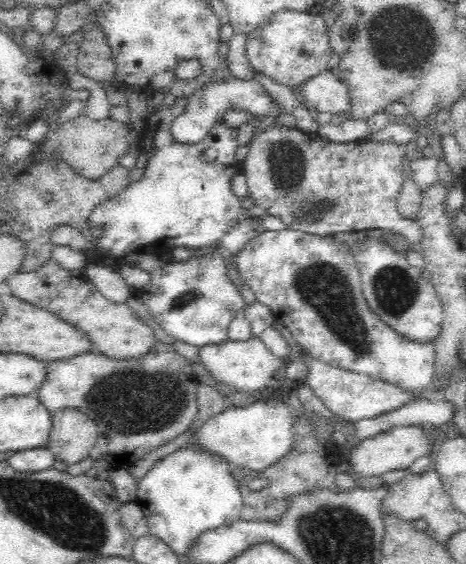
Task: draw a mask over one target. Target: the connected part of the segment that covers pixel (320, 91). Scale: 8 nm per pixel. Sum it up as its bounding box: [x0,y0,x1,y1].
[297,70,349,115]

